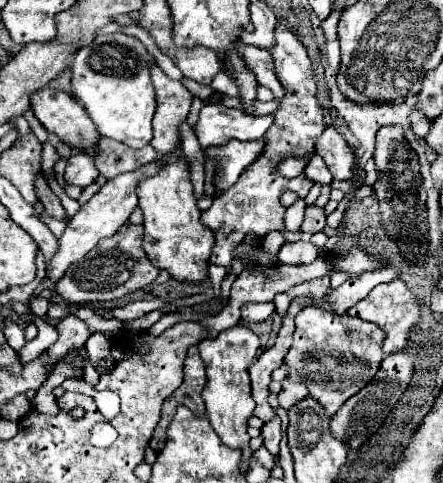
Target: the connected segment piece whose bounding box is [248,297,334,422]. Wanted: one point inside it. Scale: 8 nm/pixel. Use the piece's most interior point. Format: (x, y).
(273, 358)

